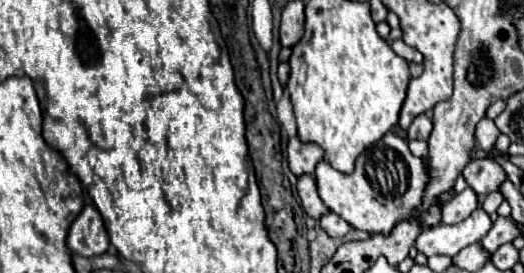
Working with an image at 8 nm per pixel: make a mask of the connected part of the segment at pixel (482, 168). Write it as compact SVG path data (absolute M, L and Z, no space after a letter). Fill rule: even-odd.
M476 159L470 161L464 171L462 171L466 183L478 193L478 195L488 195L492 191L500 193L500 183L508 175L504 175L504 169L494 161L494 159Z

